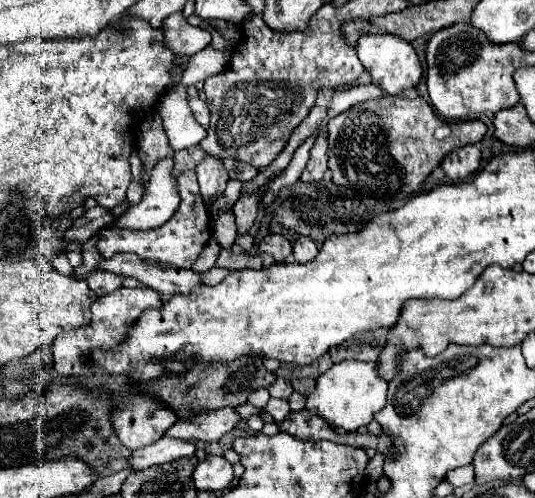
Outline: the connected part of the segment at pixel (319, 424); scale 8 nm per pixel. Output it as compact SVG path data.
M307 409L299 413L289 413L279 429L303 441L321 441L323 437L327 439L327 433L331 433L327 427L323 427L323 419L319 419L319 415L311 415Z

